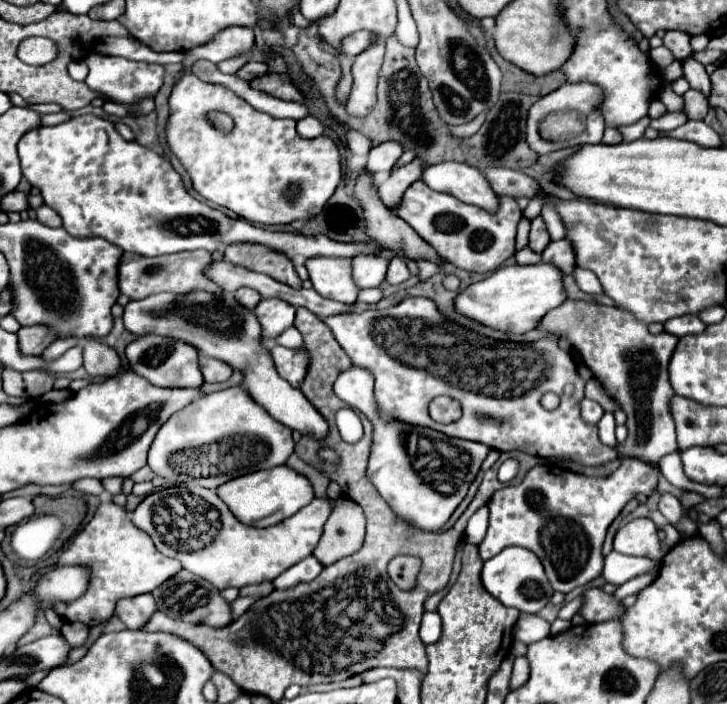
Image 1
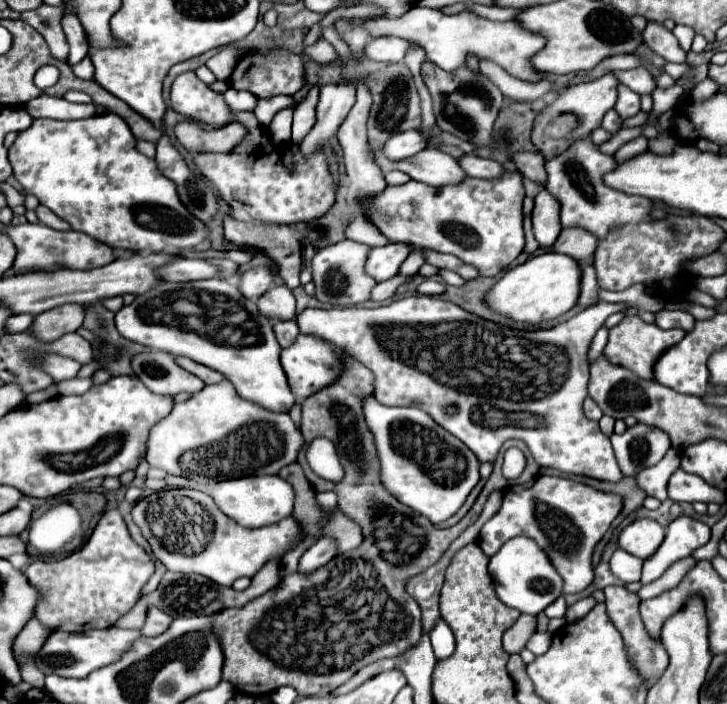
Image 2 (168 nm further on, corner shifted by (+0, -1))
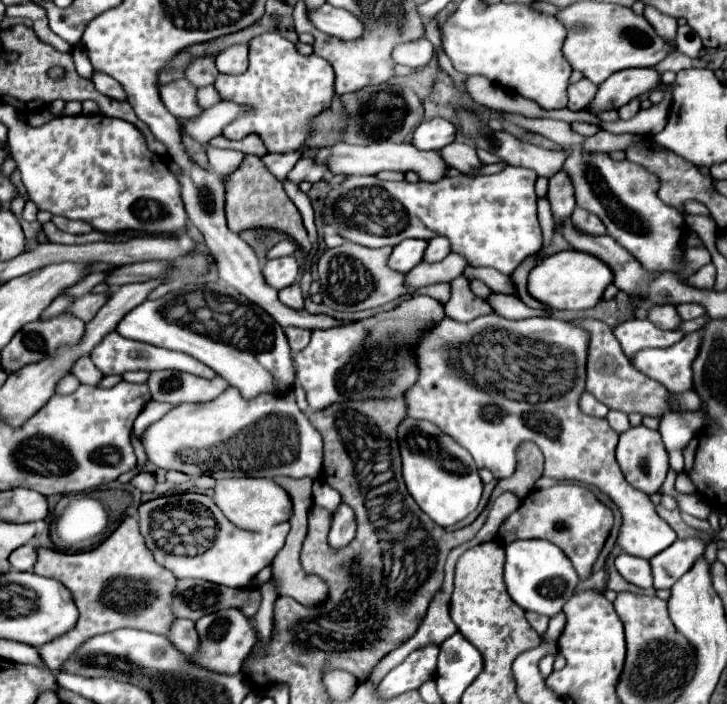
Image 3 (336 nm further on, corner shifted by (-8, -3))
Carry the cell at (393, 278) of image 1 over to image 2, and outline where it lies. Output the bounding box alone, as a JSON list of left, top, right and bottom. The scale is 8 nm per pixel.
[400,252,426,276]

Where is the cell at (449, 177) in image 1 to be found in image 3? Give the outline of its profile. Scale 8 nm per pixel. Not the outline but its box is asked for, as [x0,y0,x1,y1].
[314,142,448,182]

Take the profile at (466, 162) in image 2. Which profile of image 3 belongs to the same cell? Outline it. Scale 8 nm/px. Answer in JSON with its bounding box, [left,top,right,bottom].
[440,142,484,174]

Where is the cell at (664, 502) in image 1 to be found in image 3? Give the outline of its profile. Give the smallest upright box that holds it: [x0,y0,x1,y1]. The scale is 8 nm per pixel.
[650,538,706,588]

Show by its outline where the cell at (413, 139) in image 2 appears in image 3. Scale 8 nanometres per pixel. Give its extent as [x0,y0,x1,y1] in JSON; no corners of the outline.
[412,118,456,150]

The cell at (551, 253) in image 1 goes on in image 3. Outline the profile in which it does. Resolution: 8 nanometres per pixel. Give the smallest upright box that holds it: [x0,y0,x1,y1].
[572,208,606,236]

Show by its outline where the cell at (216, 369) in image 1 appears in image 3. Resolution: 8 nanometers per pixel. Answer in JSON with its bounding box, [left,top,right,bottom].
[90,332,216,378]

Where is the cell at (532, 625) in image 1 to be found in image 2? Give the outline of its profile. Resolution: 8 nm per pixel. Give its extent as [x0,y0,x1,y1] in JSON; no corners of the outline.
[526,632,552,656]

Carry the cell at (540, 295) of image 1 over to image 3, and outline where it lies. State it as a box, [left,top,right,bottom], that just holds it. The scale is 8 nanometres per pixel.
[528,250,612,310]

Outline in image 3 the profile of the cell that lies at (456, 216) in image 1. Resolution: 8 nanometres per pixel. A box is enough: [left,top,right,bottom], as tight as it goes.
[324,166,542,276]

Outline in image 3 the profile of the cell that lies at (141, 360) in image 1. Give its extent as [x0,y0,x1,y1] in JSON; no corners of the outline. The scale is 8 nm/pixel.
[150,370,228,404]

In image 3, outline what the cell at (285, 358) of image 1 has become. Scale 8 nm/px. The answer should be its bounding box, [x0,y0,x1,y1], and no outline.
[294,296,444,410]

